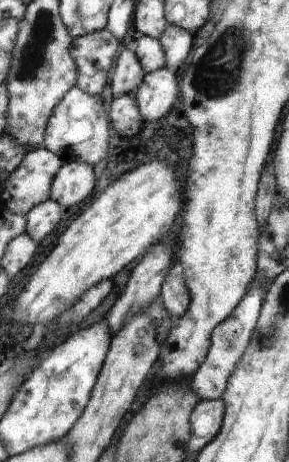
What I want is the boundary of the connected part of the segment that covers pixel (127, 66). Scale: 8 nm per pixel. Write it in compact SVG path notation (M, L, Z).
M136 40L121 50L111 82L113 99L120 95L134 96L144 78L144 71L135 55Z

